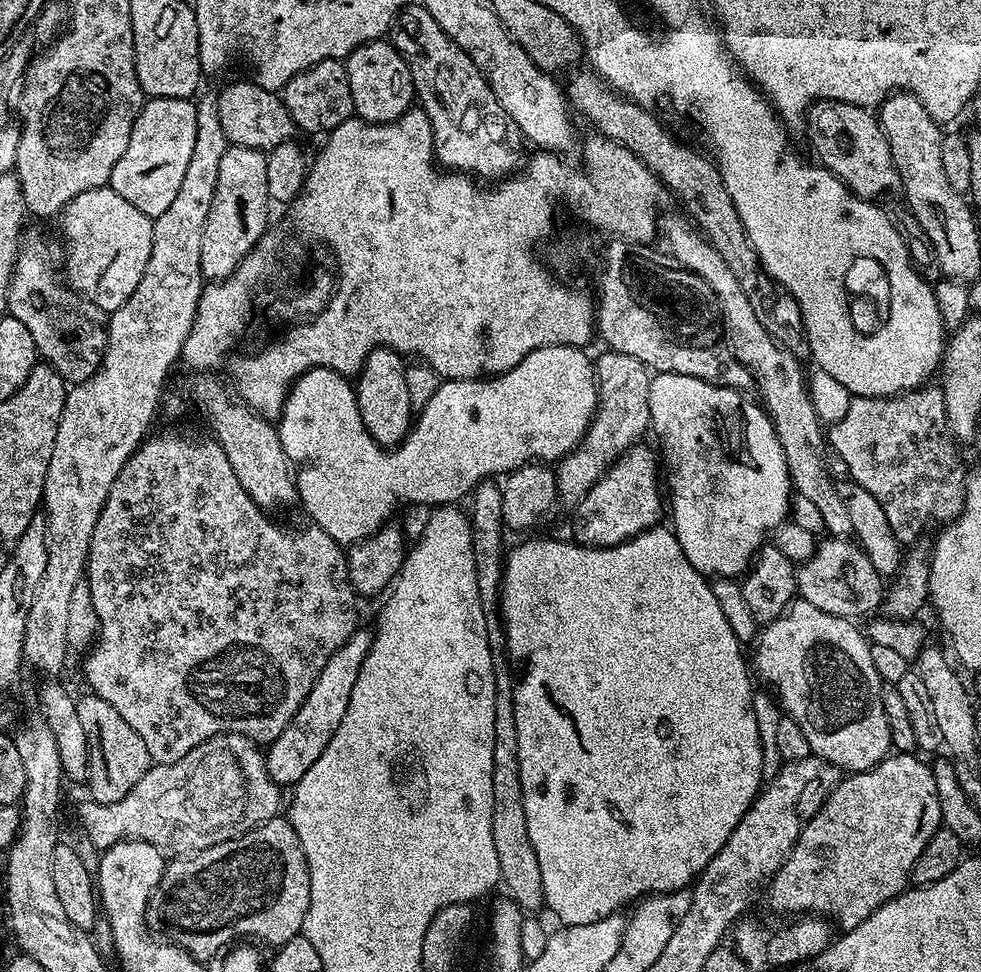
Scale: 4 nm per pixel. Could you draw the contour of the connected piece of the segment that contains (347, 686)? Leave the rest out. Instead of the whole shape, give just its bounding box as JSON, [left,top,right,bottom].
[266,627,373,786]

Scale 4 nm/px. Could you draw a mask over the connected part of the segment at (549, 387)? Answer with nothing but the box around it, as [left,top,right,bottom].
[278,347,597,546]

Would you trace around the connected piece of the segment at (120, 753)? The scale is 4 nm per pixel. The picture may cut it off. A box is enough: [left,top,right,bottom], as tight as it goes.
[76,694,152,804]

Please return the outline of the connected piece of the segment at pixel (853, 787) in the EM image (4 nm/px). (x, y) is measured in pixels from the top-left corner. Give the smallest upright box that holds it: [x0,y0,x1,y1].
[768,754,942,930]

